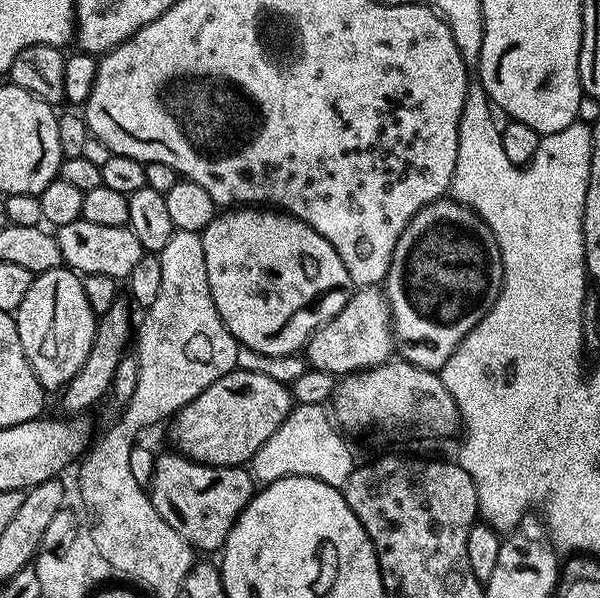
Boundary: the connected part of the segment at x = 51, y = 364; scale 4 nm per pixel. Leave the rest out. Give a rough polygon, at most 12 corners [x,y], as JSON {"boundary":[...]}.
{"boundary":[[69,267],[34,278],[16,314],[42,388],[94,346],[96,314]]}

